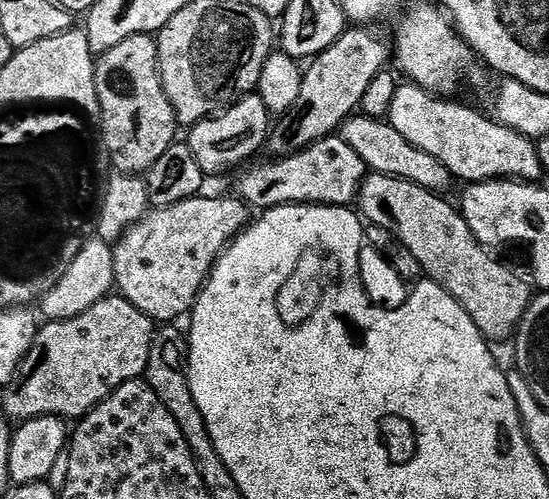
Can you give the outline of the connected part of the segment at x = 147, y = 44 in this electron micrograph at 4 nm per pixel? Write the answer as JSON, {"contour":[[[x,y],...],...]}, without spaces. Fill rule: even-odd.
{"contour":[[[153,35],[124,38],[120,46],[112,46],[112,50],[101,53],[94,65],[96,74],[96,94],[100,102],[100,144],[110,155],[115,169],[125,170],[130,174],[145,174],[156,161],[164,155],[179,139],[180,125],[172,110],[172,102],[168,102],[168,94],[164,94],[162,75],[158,72],[158,42]]]}

